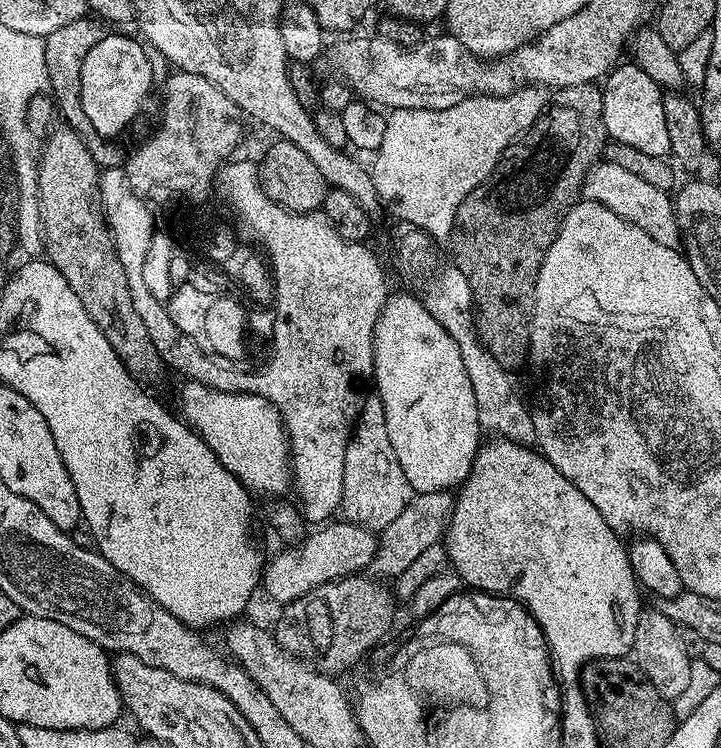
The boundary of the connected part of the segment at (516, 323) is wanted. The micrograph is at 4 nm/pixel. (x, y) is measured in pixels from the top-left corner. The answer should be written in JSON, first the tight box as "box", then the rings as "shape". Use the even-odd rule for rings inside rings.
{"box":[448,84,610,370],"shape":[[[596,84],[570,86],[566,89],[568,104],[555,112],[545,107],[536,123],[508,147],[506,158],[496,163],[496,169],[485,183],[479,184],[462,200],[455,214],[455,225],[449,236],[448,246],[454,254],[453,265],[466,275],[470,282],[474,309],[474,327],[480,344],[503,368],[516,370],[516,352],[520,352],[520,340],[530,330],[527,320],[530,314],[532,292],[538,283],[538,274],[545,254],[548,253],[562,222],[582,192],[582,173],[592,165],[601,163],[604,146],[610,137],[602,114],[604,93]]]}

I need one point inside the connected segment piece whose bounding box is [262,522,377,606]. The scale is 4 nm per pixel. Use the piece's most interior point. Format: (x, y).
(336, 550)

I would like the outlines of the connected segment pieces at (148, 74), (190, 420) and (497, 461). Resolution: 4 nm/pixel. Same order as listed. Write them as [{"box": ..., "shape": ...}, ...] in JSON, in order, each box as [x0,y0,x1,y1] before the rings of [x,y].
[{"box":[81,34,152,138],"shape":[[[111,34],[102,38],[89,50],[82,62],[81,72],[81,102],[82,109],[85,110],[87,118],[93,124],[95,133],[102,138],[112,138],[108,136],[120,136],[127,130],[128,124],[136,120],[136,115],[144,108],[144,103],[148,100],[148,95],[152,92],[152,64],[148,61],[148,56],[144,53],[145,45],[139,39],[131,40],[128,36],[118,36]]]},{"box":[179,379,294,497],"shape":[[[185,379],[180,392],[179,415],[192,431],[197,432],[230,472],[257,497],[267,492],[289,491],[294,480],[290,463],[288,434],[280,411],[266,398],[249,392],[223,392],[197,380]]]},{"box":[442,438,642,678],"shape":[[[503,438],[489,441],[481,443],[471,474],[454,496],[452,517],[442,540],[451,571],[469,589],[507,594],[523,604],[544,632],[551,663],[564,678],[579,677],[590,660],[627,657],[642,611],[642,589],[630,566],[625,541],[598,514],[594,502],[570,478],[562,478],[535,447]]]}]

